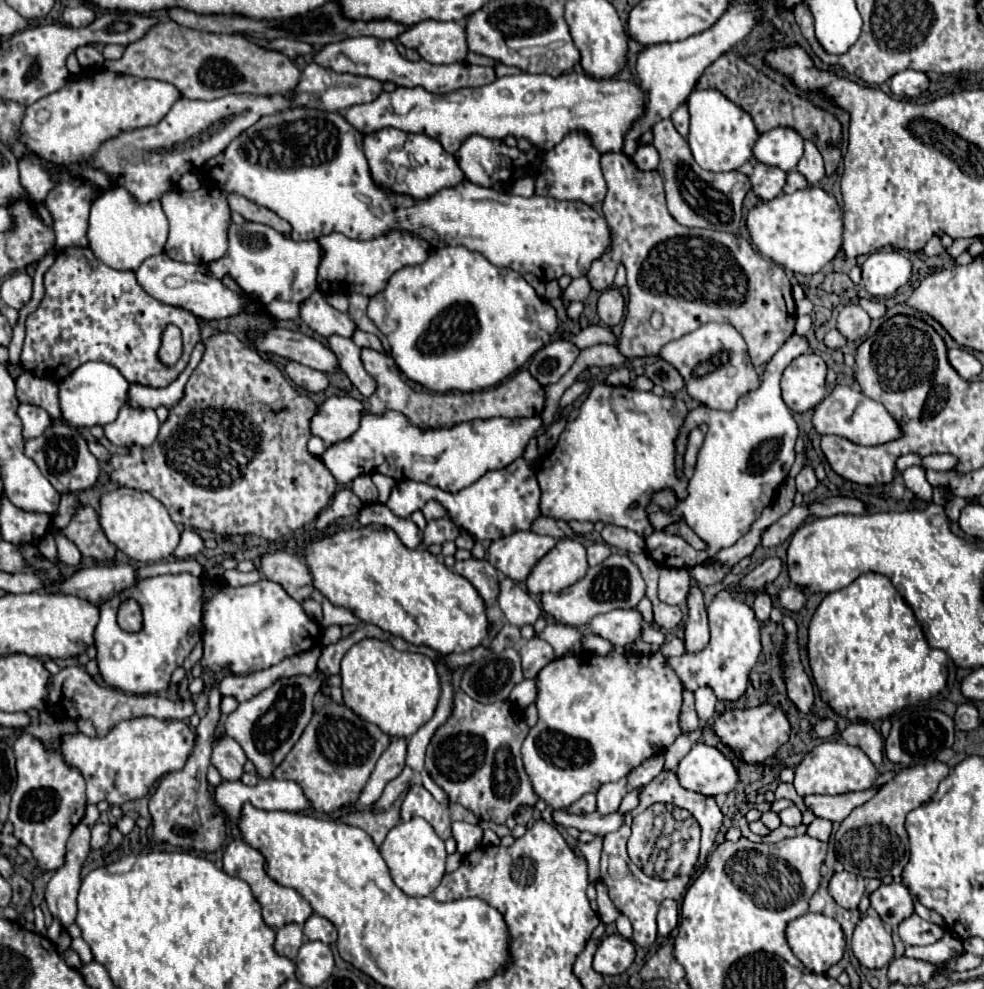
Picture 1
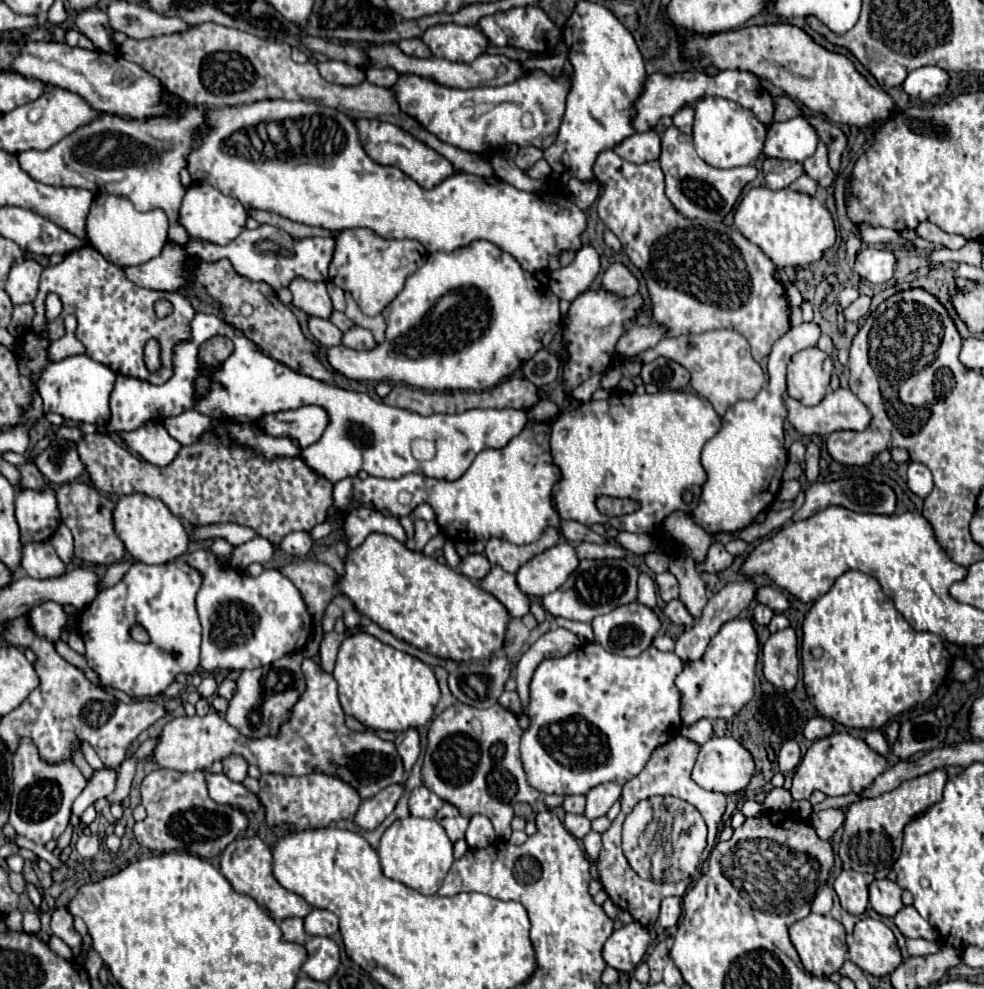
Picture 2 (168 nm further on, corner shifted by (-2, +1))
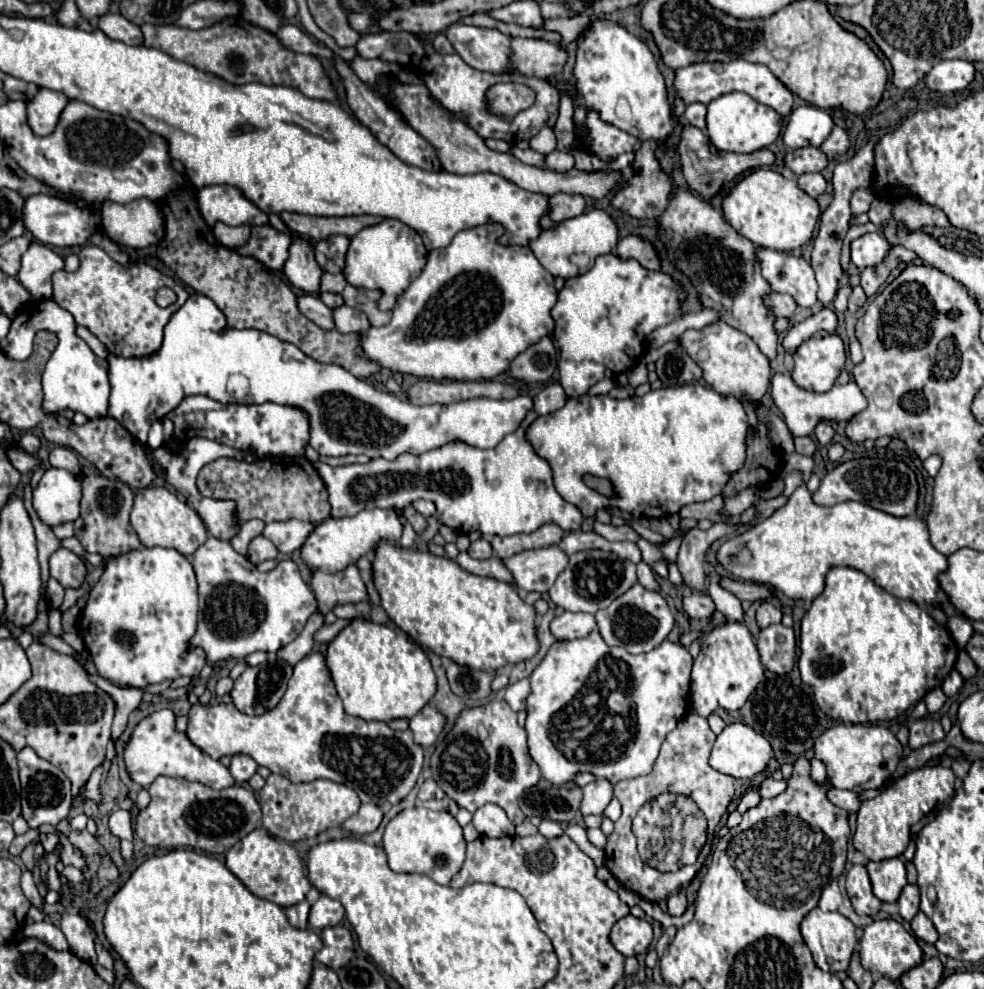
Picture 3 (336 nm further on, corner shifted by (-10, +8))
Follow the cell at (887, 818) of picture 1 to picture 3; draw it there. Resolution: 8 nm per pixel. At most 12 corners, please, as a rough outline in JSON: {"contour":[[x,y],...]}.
{"contour":[[945,764],[905,774],[861,804],[855,850],[901,856],[911,826],[955,792]]}

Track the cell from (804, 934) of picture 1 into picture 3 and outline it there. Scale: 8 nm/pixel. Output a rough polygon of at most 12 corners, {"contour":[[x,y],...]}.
{"contour":[[811,910],[801,934],[823,972],[847,970],[855,926],[839,912]]}

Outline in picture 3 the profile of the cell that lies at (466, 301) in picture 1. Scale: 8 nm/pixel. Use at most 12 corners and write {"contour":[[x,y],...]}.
{"contour":[[499,224],[431,250],[359,356],[493,380],[553,334],[555,278]]}

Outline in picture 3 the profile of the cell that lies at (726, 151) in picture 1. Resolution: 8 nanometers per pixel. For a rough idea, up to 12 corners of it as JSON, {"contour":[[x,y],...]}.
{"contour":[[745,92],[707,106],[709,140],[747,154],[777,140],[783,120]]}

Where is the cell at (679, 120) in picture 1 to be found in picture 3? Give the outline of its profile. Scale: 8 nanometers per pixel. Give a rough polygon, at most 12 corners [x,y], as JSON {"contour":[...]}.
{"contour":[[695,102],[685,110],[693,126],[705,130],[705,104]]}

